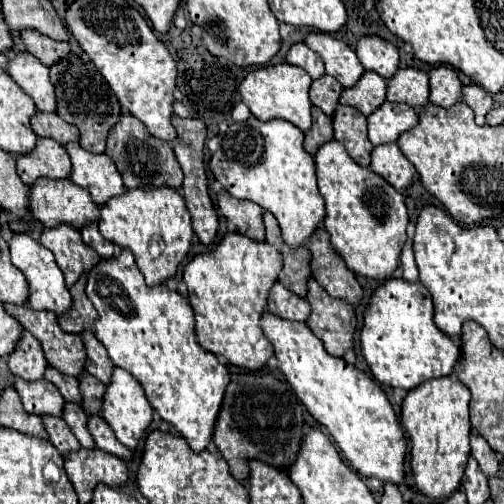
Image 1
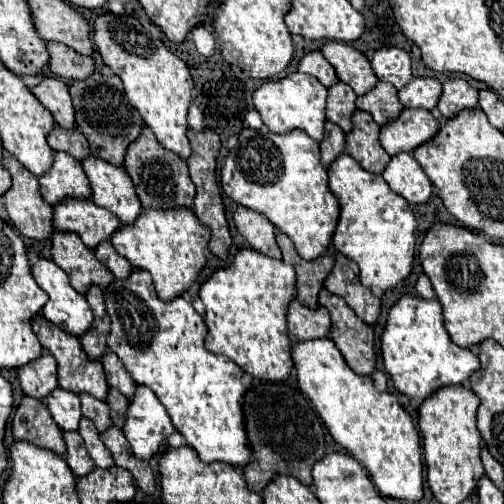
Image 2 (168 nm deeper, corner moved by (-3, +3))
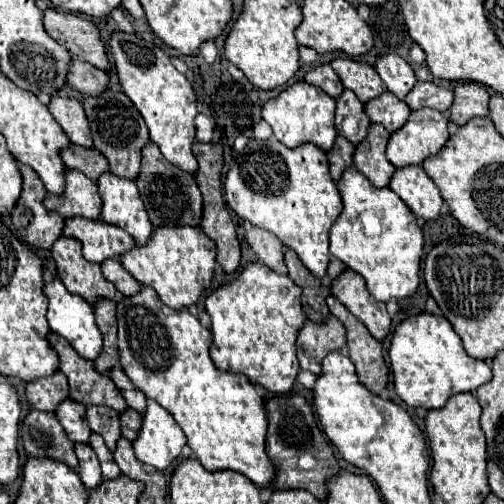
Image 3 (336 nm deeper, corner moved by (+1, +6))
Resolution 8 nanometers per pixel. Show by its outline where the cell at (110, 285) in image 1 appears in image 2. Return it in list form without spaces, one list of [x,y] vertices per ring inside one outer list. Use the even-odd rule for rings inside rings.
[[[131,269],[127,279],[115,279],[107,289],[103,289],[103,299],[107,313],[111,317],[111,331],[107,335],[107,347],[123,361],[125,369],[131,373],[133,381],[147,385],[167,409],[175,429],[185,437],[187,445],[193,447],[203,463],[225,461],[229,465],[245,465],[251,461],[247,433],[243,427],[241,405],[247,387],[241,383],[241,367],[223,355],[209,353],[203,345],[207,327],[203,317],[187,303],[183,297],[171,301],[161,301],[153,289],[151,275],[145,269]]]

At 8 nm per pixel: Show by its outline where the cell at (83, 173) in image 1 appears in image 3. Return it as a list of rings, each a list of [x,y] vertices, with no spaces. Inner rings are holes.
[[[107,172],[99,178],[97,186],[103,198],[103,220],[129,232],[139,246],[147,244],[153,236],[153,224],[147,218],[147,210],[139,198],[135,182]]]

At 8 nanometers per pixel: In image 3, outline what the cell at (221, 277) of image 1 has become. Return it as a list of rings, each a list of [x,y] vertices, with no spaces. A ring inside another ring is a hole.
[[[261,262],[247,264],[241,276],[223,284],[207,296],[205,308],[211,316],[211,358],[219,370],[245,374],[251,384],[259,384],[273,394],[287,394],[293,388],[293,382],[299,372],[295,340],[305,324],[305,316],[301,310],[301,288],[287,274],[271,272],[271,268]]]

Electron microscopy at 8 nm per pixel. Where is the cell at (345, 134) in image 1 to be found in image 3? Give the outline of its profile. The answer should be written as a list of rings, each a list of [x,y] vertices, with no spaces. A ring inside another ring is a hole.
[[[371,124],[367,140],[363,140],[363,144],[355,148],[355,168],[365,174],[377,188],[387,188],[391,176],[395,174],[395,166],[385,158],[389,136],[391,134],[383,126]]]

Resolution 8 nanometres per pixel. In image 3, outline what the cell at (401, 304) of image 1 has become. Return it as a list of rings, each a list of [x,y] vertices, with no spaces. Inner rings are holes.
[[[425,312],[403,320],[395,328],[389,356],[395,390],[399,398],[413,408],[443,408],[451,396],[475,392],[493,378],[489,362],[467,356],[459,334],[443,316],[431,316]]]

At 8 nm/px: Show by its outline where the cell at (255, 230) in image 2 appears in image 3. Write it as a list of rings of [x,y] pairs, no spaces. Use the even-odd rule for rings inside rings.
[[[251,226],[245,234],[245,240],[253,248],[253,252],[259,256],[259,262],[269,266],[271,270],[285,274],[287,266],[283,262],[283,244],[277,240],[275,234]]]

